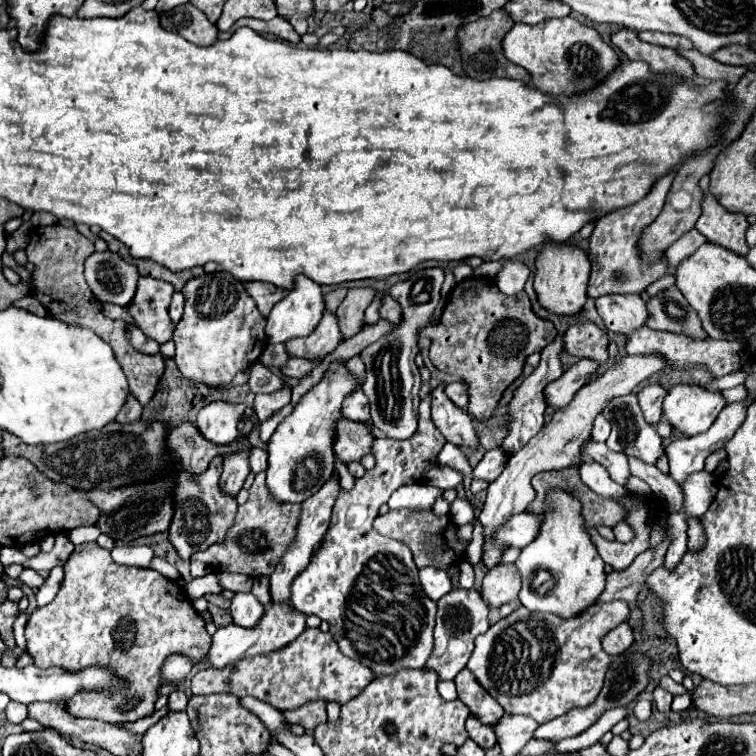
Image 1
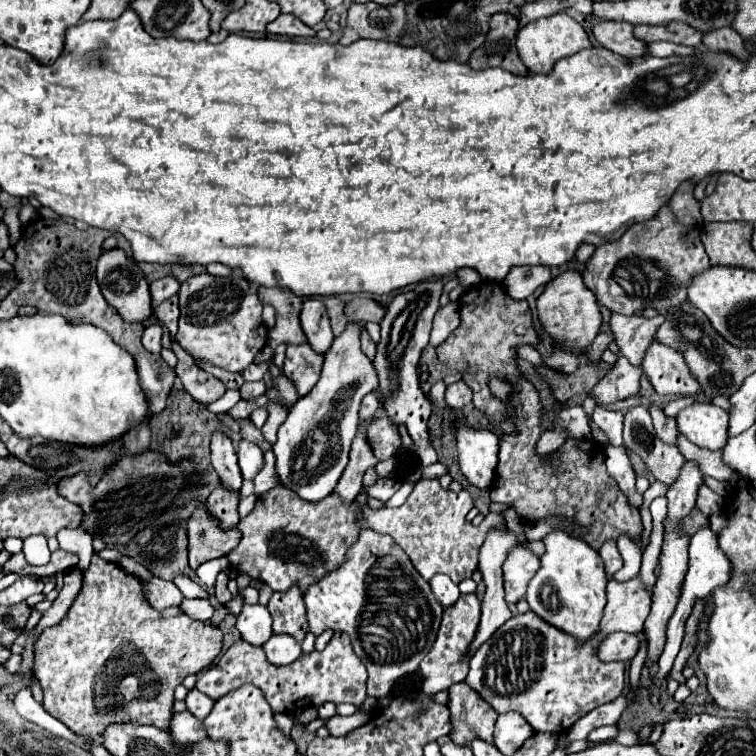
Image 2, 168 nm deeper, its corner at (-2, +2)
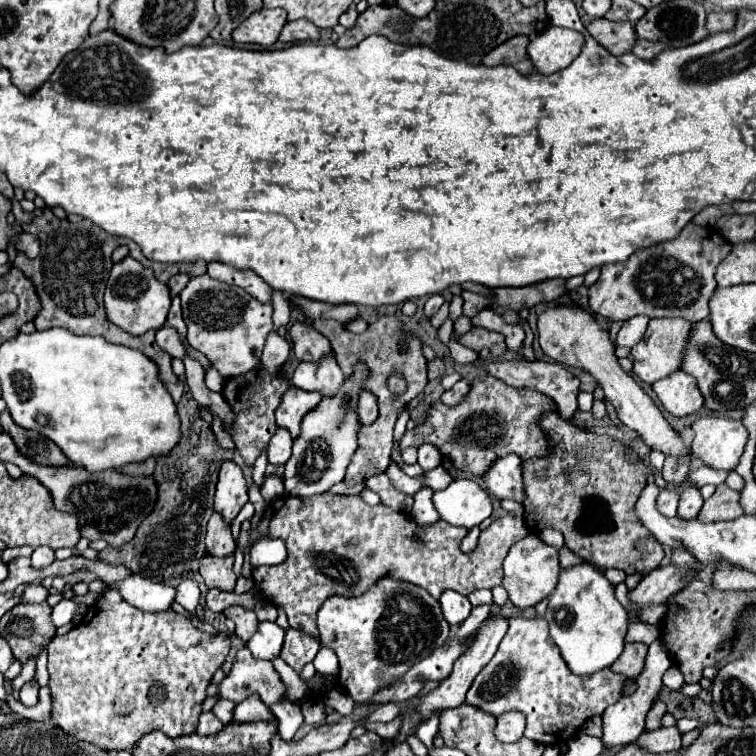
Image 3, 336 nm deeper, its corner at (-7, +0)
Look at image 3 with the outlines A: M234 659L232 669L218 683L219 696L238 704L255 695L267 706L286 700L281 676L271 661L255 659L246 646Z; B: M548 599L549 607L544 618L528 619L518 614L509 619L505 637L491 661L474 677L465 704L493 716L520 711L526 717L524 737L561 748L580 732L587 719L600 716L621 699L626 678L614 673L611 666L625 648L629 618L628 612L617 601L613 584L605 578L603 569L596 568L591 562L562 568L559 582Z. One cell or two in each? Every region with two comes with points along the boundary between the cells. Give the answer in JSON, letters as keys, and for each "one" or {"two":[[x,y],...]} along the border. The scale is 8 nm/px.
{"A":"one","B":{"two":[[543,618],[546,620],[550,638],[574,674],[585,675],[605,667],[610,668]]}}

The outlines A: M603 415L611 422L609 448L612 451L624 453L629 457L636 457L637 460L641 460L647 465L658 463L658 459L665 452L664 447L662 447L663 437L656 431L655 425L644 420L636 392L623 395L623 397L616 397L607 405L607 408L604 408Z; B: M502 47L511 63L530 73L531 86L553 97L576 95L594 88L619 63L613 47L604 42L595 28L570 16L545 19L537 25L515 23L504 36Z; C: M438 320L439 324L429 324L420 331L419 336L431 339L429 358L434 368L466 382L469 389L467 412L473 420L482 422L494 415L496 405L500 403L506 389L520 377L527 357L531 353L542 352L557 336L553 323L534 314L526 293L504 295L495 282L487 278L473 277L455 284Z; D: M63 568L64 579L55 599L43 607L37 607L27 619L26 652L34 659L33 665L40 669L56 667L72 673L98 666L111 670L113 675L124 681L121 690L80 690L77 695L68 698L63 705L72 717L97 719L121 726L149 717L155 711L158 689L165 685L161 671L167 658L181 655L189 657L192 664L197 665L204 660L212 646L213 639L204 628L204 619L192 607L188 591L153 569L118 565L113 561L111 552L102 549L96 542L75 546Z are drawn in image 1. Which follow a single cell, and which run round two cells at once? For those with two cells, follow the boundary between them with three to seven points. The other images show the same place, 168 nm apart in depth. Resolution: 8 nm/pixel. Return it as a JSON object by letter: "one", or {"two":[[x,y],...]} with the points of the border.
{"A":"one","B":"one","C":"one","D":"one"}

